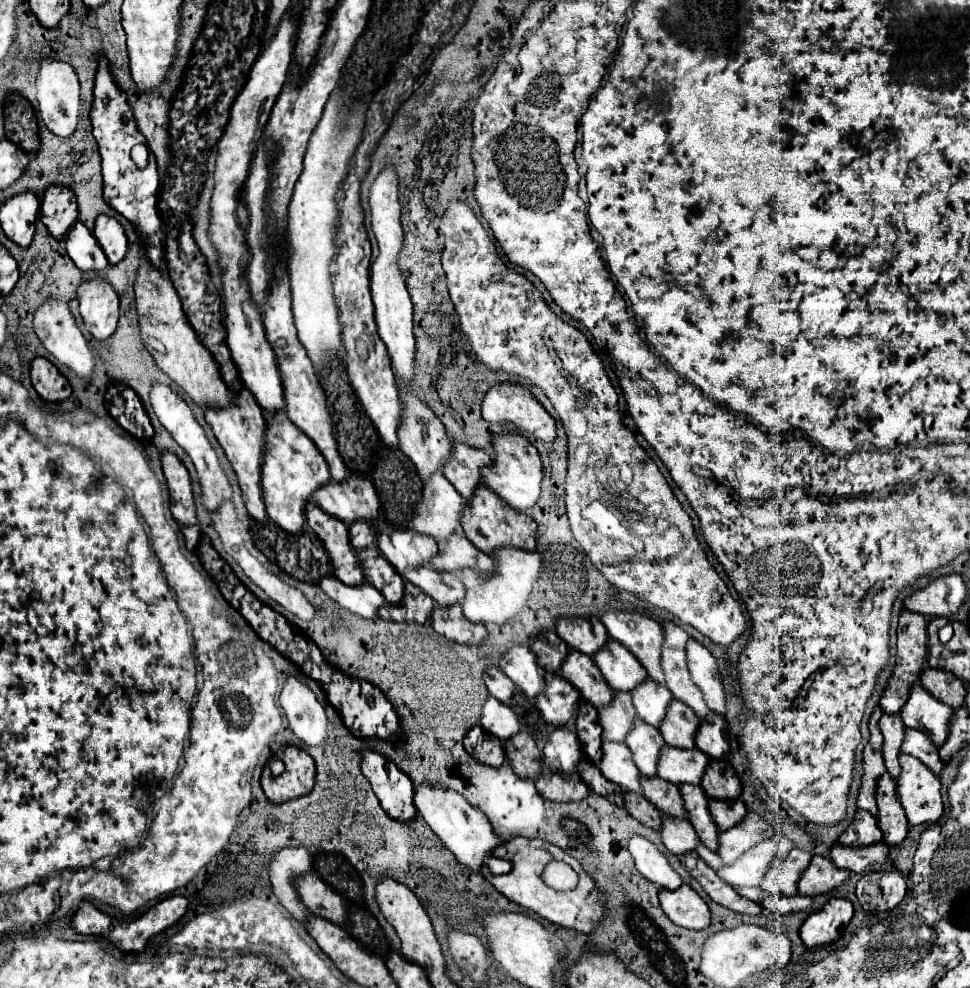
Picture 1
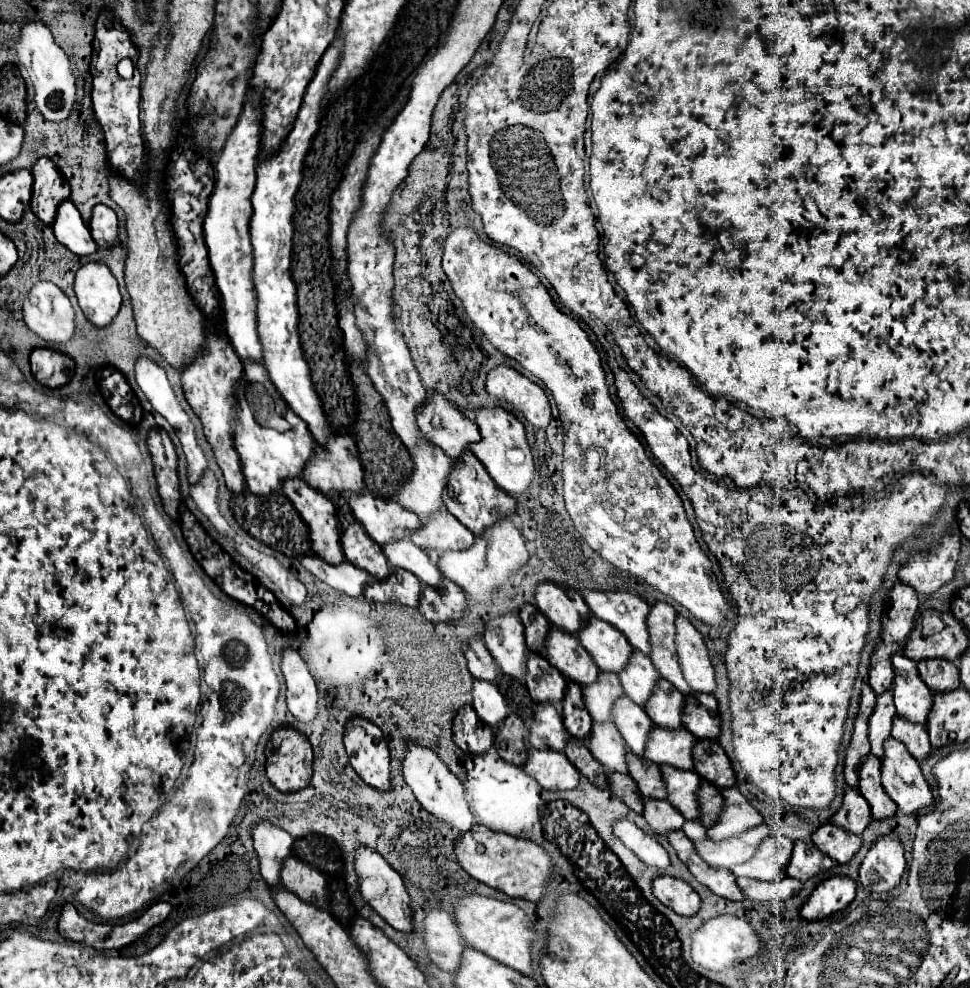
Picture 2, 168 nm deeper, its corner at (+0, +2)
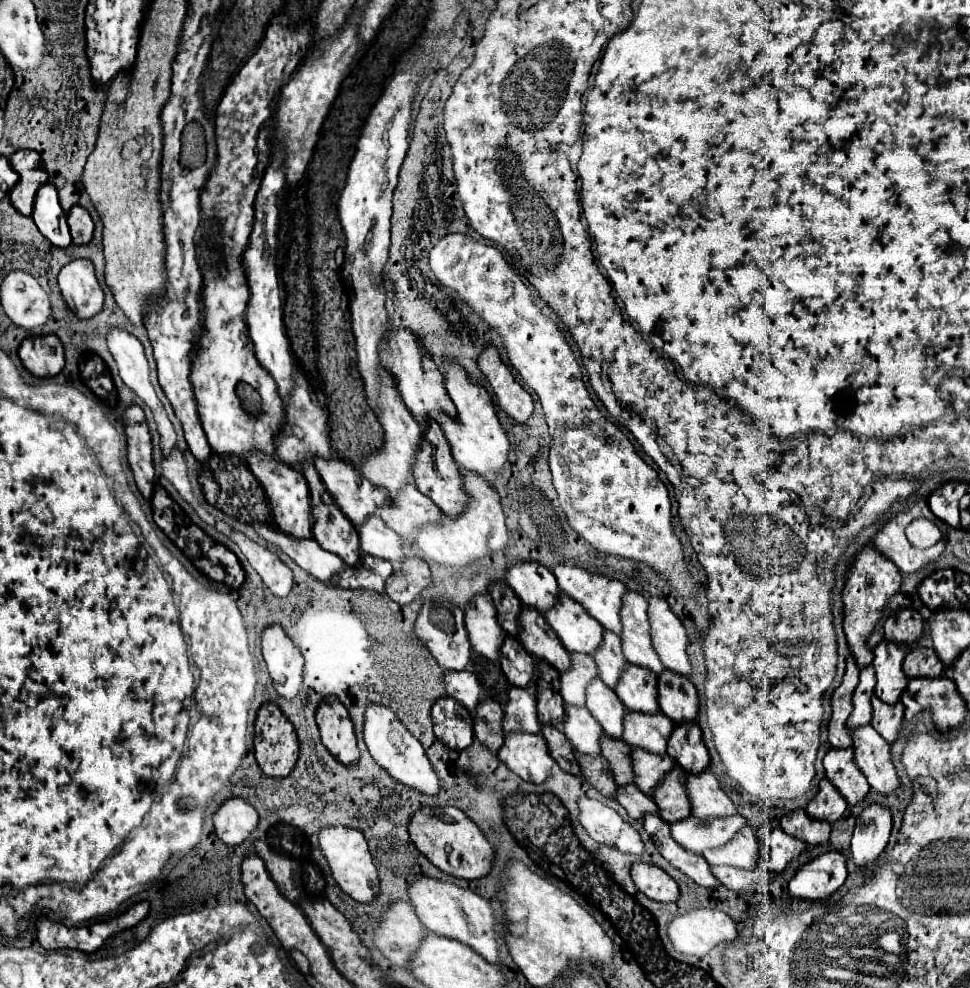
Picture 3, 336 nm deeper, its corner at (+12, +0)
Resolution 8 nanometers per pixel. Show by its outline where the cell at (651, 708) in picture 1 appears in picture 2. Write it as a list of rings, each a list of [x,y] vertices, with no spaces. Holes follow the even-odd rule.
[[[633,649],[629,665],[619,671],[619,681],[625,689],[625,695],[637,705],[645,705],[645,701],[651,697],[651,691],[655,689],[657,679],[661,679],[661,675],[653,667],[651,659],[637,649]]]

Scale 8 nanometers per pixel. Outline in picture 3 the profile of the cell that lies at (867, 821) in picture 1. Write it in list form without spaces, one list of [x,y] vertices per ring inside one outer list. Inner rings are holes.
[[[823,779],[817,797],[807,805],[807,815],[819,821],[835,823],[843,817],[845,811],[847,811],[847,801],[843,801],[839,791],[827,779]]]

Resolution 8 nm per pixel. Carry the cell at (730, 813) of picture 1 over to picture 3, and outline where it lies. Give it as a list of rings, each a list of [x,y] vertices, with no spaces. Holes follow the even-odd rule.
[[[675,767],[655,789],[653,795],[655,803],[659,805],[661,819],[667,823],[683,821],[691,815],[691,801],[687,795],[687,773],[681,767]]]

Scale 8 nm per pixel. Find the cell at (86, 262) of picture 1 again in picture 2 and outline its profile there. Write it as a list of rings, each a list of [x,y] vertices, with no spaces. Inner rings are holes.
[[[69,199],[61,201],[61,205],[57,207],[57,215],[51,227],[57,241],[71,249],[75,255],[91,255],[97,251],[97,245],[87,225],[83,223],[77,207]]]

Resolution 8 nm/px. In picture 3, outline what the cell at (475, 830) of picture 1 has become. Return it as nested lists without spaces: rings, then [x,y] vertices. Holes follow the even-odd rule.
[[[369,705],[365,711],[365,743],[371,757],[399,783],[419,791],[423,795],[439,797],[439,777],[433,771],[423,745],[405,729],[405,725],[395,717],[395,713],[383,705]]]

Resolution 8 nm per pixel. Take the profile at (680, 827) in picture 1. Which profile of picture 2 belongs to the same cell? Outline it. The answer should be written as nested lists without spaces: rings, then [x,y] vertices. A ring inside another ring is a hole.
[[[647,799],[643,807],[643,819],[661,835],[667,835],[673,829],[681,829],[685,819],[675,807],[665,799]]]

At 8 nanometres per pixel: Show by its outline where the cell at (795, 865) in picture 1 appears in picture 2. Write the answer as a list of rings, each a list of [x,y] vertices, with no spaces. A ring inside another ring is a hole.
[[[769,835],[759,843],[759,851],[747,861],[731,867],[737,877],[751,877],[759,881],[777,881],[785,877],[785,867],[791,859],[793,841],[787,837]]]

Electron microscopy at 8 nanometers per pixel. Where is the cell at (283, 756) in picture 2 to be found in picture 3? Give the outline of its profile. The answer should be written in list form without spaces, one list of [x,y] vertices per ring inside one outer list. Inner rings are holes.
[[[265,703],[255,721],[255,757],[267,777],[287,777],[299,755],[299,741],[293,725],[273,703]]]

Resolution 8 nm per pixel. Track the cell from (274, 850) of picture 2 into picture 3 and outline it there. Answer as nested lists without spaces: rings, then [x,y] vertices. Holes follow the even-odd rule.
[[[243,799],[225,801],[213,815],[215,831],[227,845],[241,845],[247,841],[259,825],[257,811]]]

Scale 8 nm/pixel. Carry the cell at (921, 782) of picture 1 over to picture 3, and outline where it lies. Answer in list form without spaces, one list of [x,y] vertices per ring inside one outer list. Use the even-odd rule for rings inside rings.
[[[871,725],[859,727],[853,733],[855,763],[867,777],[869,785],[881,795],[891,795],[901,787],[897,769],[891,759],[891,747]]]

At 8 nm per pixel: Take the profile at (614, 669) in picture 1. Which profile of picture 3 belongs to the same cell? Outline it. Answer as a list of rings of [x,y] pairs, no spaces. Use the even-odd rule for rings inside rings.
[[[561,593],[559,605],[545,615],[561,643],[569,653],[593,655],[603,641],[603,627],[579,603]]]

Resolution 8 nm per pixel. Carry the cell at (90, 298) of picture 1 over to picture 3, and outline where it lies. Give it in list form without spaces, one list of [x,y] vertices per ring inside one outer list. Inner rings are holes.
[[[75,259],[59,273],[59,289],[69,309],[79,319],[95,317],[103,309],[103,289],[97,283],[93,263],[89,259]]]

